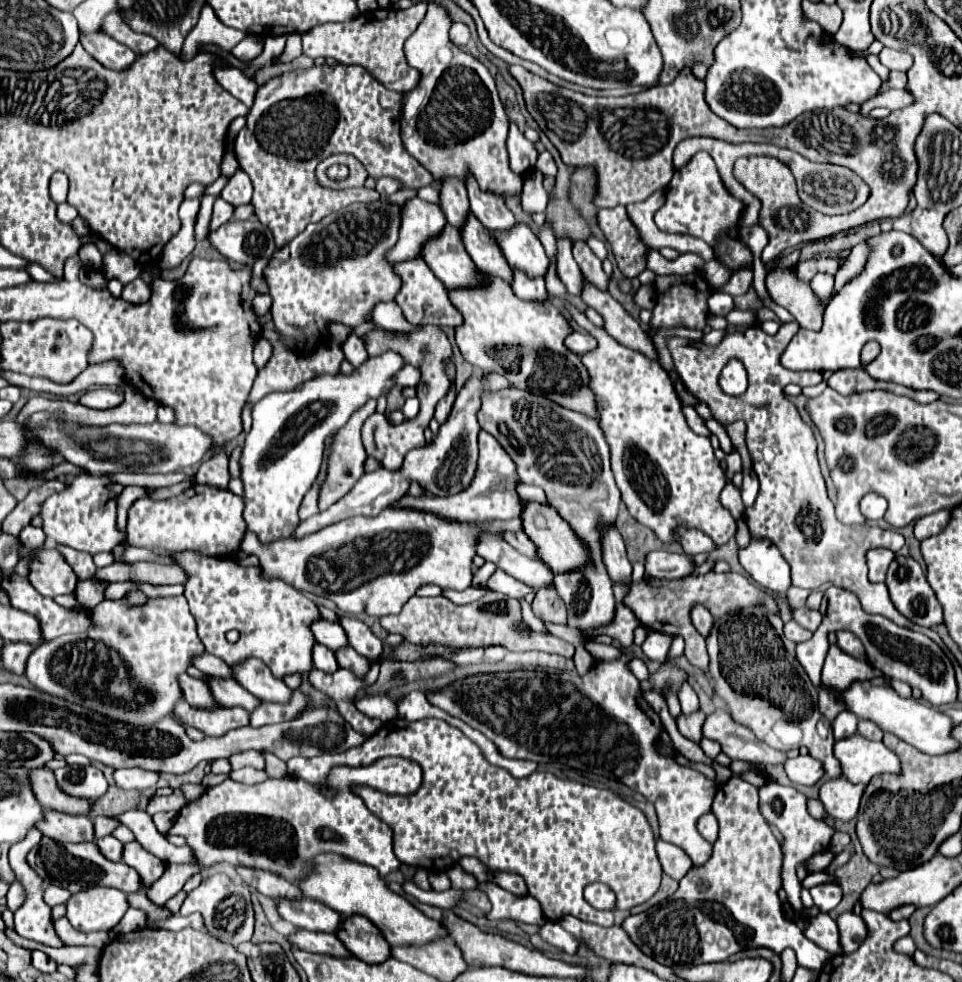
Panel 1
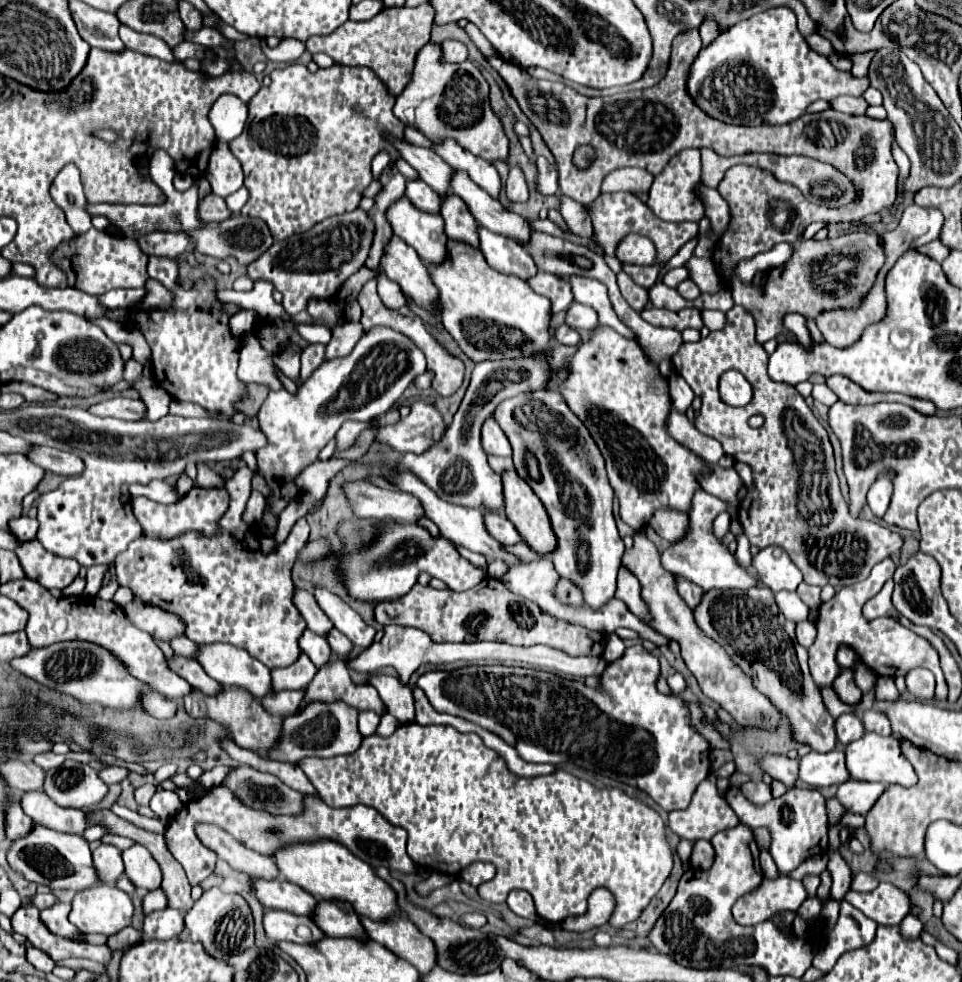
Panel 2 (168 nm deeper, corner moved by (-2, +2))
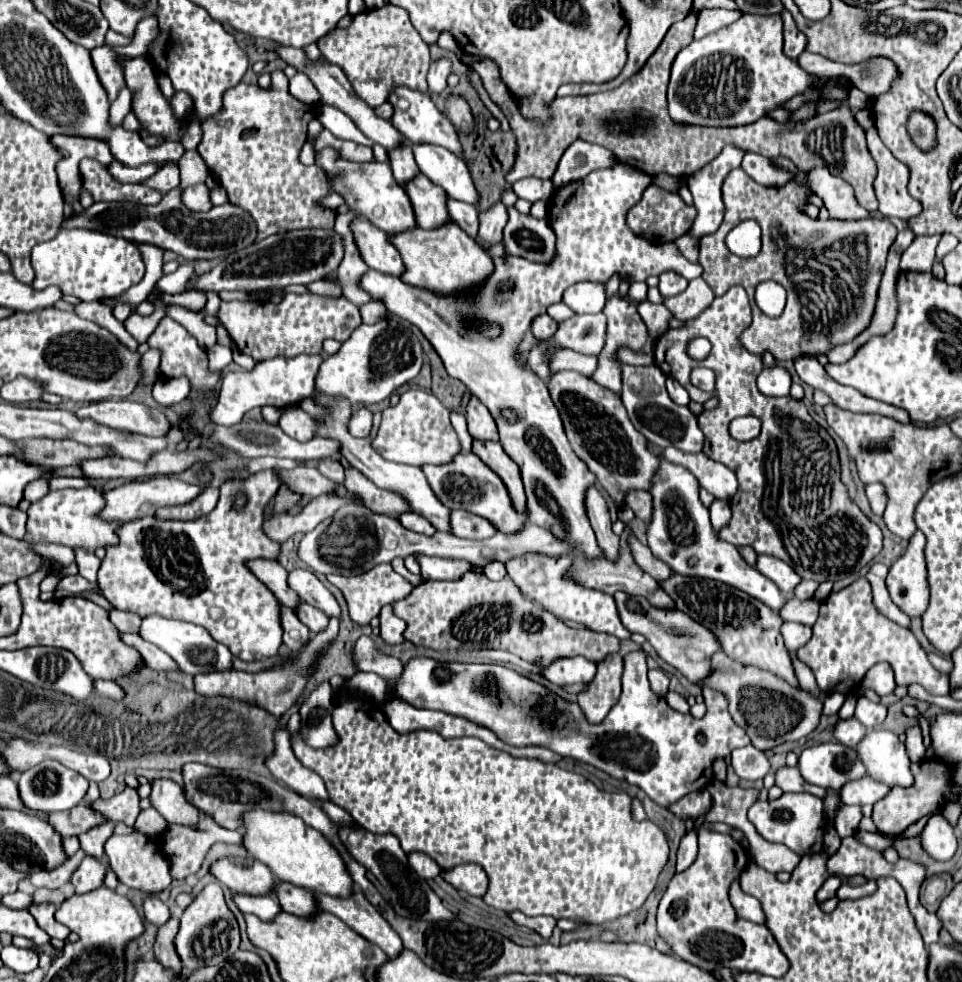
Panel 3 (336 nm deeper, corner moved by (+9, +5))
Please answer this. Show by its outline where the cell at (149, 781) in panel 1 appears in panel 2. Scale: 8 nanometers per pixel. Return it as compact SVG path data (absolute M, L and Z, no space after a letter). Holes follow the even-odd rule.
M105 767L105 769L99 773L99 777L101 777L107 785L111 785L111 783L121 783L123 779L127 779L127 775L129 775L129 769L127 769L127 767Z

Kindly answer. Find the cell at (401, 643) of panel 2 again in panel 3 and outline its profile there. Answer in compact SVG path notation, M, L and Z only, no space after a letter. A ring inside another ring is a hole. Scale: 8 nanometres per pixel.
M384 606L384 610L380 612L380 636L388 644L400 644L404 642L402 636L404 630L406 630L406 622L394 614L392 606Z

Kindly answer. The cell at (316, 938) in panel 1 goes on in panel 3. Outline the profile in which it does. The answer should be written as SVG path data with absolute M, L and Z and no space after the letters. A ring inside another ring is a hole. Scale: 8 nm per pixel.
M234 894L232 898L242 912L256 914L264 920L272 920L272 916L276 916L276 912L280 912L280 906L278 906L276 898L272 898L272 896L246 896L246 894L240 896L240 894Z

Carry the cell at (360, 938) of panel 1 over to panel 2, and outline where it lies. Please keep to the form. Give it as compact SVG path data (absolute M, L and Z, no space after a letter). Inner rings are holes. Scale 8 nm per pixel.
M321 901L313 915L319 929L329 937L351 937L367 941L367 931L359 915L347 901Z

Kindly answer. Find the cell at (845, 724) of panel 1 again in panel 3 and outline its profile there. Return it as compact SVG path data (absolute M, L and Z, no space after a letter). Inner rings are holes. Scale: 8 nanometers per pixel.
M848 718L848 720L840 720L836 724L834 736L838 742L842 742L844 746L858 746L858 742L864 738L864 734L868 734L868 730L856 720L856 718Z

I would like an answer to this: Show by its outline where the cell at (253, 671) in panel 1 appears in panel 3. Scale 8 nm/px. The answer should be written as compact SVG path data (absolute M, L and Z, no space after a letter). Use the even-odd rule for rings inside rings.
M158 614L146 616L142 620L140 626L140 636L152 644L156 644L160 650L164 650L172 660L176 660L178 668L186 674L202 674L202 672L212 672L212 670L228 670L232 668L232 654L224 644L218 644L216 640L212 640L212 636L196 626L196 624L188 624L188 622L178 622L178 620L166 620Z

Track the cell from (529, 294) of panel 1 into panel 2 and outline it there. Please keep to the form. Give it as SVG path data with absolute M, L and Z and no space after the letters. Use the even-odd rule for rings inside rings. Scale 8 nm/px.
M479 227L479 239L481 239L481 253L485 255L487 263L507 275L515 275L523 281L529 281L537 273L535 261L531 261L531 255L517 245L515 241L491 233L485 227Z

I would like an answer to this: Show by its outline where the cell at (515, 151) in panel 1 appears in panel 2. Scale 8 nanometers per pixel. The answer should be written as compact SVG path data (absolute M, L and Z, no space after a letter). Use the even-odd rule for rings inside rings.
M511 165L509 179L505 183L505 193L509 199L529 199L529 189L519 165Z

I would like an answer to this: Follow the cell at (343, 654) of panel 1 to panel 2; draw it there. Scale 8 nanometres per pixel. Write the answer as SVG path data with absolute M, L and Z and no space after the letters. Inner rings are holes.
M333 629L327 635L327 641L331 645L331 651L339 653L339 657L347 657L347 653L351 653L351 649L353 649L353 643L341 631L337 631L337 629Z

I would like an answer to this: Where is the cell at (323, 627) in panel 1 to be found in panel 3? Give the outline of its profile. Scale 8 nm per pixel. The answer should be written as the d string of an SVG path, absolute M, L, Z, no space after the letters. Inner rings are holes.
M250 560L246 562L246 566L278 598L280 604L290 606L290 608L296 608L300 604L298 594L288 588L288 582L286 582L288 572L278 560Z

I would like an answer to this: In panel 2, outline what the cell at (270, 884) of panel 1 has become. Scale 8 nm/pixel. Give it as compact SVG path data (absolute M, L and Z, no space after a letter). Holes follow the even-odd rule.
M199 825L197 835L209 849L217 853L219 859L225 859L233 869L247 873L255 879L263 877L265 881L275 881L279 877L279 867L271 857L263 857L255 851L245 849L217 825Z

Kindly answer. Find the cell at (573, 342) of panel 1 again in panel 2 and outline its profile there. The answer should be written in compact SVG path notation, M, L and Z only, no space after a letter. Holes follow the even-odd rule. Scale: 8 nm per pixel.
M561 325L555 329L555 341L561 345L579 345L581 343L581 335L569 327L569 325Z

